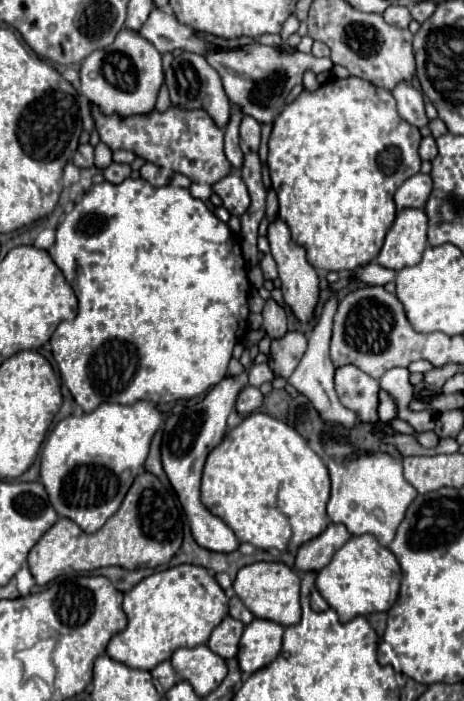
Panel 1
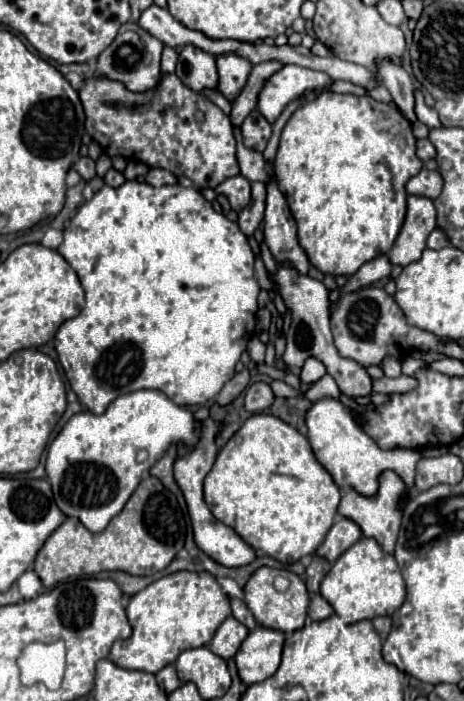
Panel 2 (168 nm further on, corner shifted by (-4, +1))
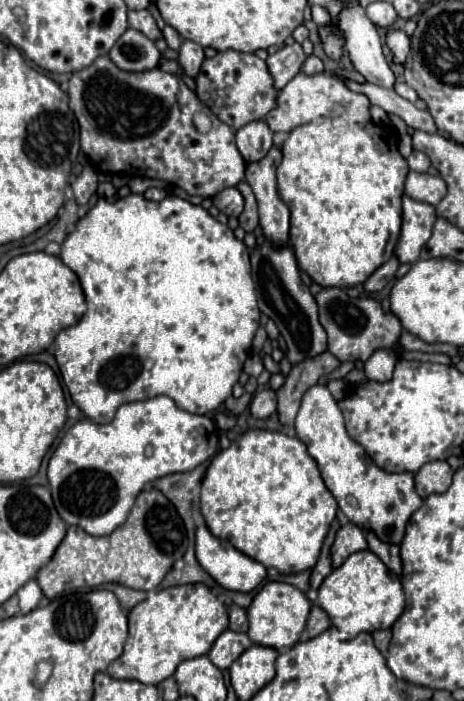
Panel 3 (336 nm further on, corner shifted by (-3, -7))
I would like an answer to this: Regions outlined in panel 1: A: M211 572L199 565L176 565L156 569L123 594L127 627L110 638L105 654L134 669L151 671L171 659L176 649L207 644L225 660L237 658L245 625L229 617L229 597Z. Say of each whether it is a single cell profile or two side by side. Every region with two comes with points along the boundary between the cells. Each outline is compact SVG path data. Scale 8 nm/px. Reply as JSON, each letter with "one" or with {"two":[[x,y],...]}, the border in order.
{"A":{"two":[[228,616],[211,631],[207,643]]}}

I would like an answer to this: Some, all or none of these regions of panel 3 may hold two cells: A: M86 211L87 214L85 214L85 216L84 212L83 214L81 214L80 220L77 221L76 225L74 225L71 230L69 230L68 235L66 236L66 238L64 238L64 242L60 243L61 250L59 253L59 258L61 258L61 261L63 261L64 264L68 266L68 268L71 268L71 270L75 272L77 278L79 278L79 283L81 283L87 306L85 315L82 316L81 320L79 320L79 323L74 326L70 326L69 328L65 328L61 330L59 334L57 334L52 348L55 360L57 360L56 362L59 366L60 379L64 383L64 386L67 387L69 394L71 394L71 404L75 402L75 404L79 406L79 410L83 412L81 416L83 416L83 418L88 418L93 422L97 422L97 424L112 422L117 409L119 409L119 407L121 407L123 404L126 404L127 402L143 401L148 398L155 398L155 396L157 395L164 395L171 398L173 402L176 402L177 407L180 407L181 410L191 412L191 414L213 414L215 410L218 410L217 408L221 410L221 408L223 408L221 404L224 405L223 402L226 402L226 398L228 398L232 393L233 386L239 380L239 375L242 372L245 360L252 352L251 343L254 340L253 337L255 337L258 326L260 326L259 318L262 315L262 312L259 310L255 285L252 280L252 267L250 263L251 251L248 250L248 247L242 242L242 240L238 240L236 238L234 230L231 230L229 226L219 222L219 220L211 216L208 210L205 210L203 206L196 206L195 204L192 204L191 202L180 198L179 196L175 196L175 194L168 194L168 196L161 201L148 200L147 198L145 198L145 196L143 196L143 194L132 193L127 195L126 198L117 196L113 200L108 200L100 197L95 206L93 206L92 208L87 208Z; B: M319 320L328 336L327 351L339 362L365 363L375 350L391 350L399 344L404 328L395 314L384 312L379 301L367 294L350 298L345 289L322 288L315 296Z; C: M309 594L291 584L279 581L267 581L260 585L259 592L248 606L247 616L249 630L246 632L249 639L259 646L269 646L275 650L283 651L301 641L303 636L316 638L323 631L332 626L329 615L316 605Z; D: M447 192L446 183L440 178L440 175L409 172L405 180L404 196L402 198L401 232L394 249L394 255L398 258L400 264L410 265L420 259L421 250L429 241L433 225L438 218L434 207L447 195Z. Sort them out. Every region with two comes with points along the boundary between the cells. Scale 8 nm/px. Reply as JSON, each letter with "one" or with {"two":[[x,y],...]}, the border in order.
{"A":"one","B":"one","C":{"two":[[314,603],[310,608],[306,624],[303,628],[304,635]]},"D":{"two":[[404,195],[419,201],[425,201],[433,207]]}}

